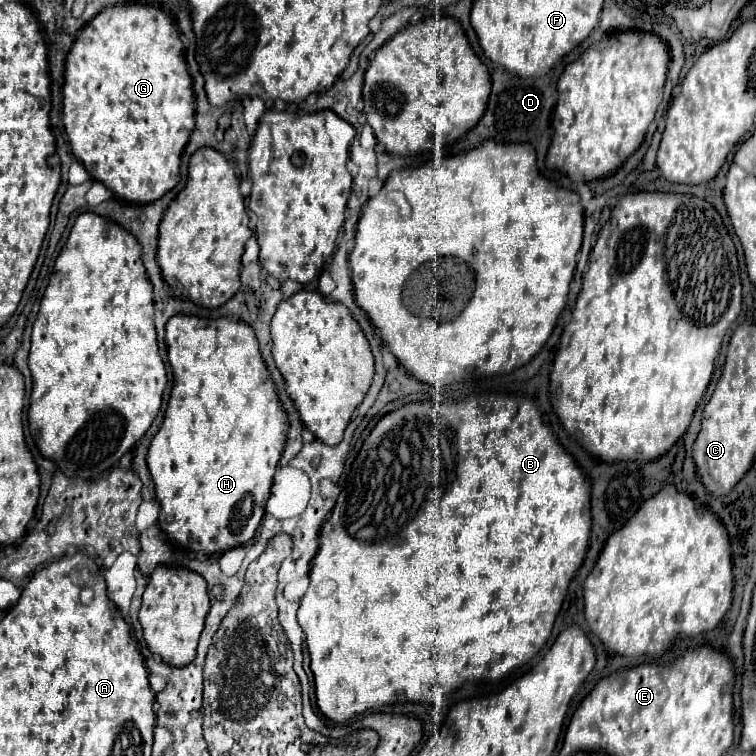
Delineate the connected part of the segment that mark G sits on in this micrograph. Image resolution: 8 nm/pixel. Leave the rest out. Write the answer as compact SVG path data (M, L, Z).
M121 3L105 7L99 15L95 15L77 35L65 63L65 85L63 85L63 125L71 143L73 155L87 167L91 177L95 181L101 181L107 189L111 189L117 197L127 201L139 201L139 203L153 203L161 199L169 189L173 189L179 183L179 163L181 153L189 141L189 135L193 131L193 115L195 115L195 99L193 99L193 79L187 71L185 59L183 59L183 43L179 37L179 31L173 23L173 17L169 11L165 11L159 5L153 3Z

